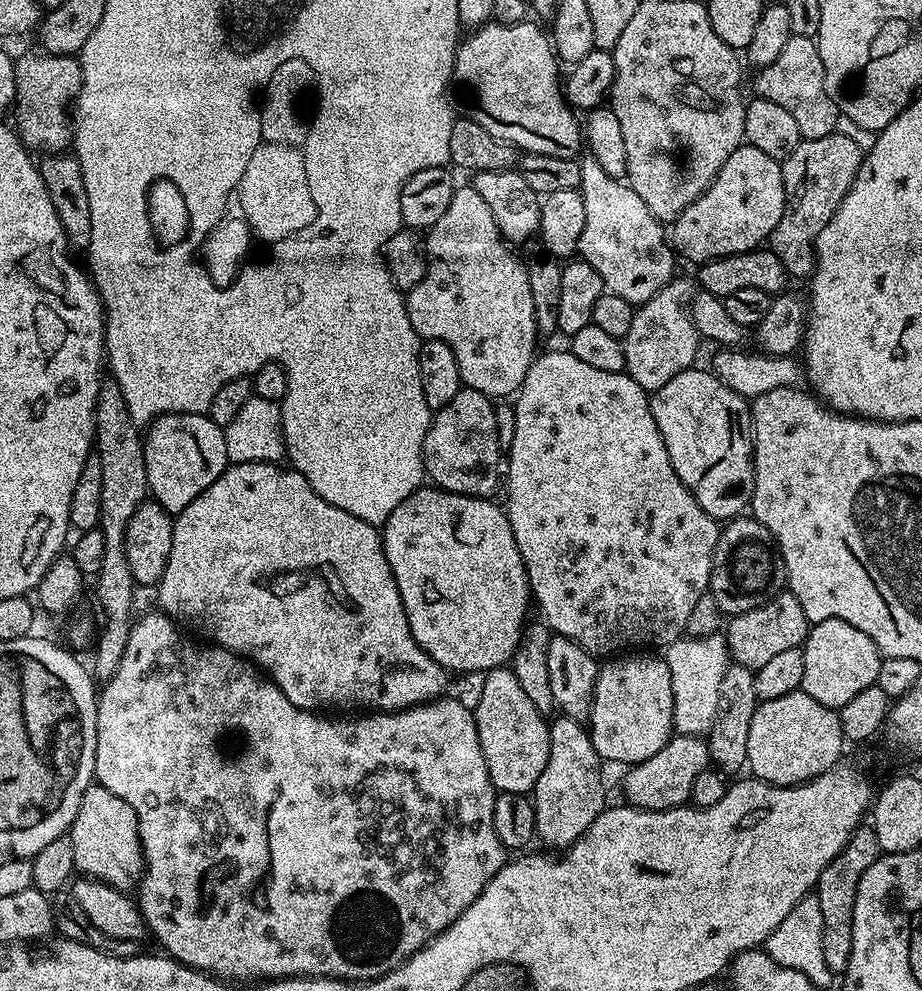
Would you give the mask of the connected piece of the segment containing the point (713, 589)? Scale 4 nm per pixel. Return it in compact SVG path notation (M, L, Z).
M751 515L733 518L720 529L720 537L712 555L712 573L708 587L721 612L729 617L749 612L772 599L785 587L784 570L780 554L770 530Z

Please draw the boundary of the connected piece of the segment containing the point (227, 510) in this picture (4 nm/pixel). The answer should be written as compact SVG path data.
M279 463L261 464L232 464L224 469L216 481L210 486L206 486L206 490L202 490L202 494L198 494L198 498L194 498L194 502L190 502L190 506L186 506L186 510L175 513L172 522L172 541L170 542L170 558L166 562L166 570L162 574L159 584L155 585L156 600L159 611L166 616L171 616L173 620L181 625L193 624L196 628L201 628L207 639L213 645L225 648L227 652L235 652L236 655L251 660L261 672L265 673L268 679L273 680L275 684L282 690L282 694L286 694L286 698L290 698L290 702L294 702L294 706L306 708L309 710L328 710L324 708L360 708L356 710L372 709L378 712L401 712L403 708L412 708L416 704L427 704L430 700L443 697L445 695L444 687L450 679L449 673L438 662L434 662L434 658L430 658L430 654L426 654L426 650L422 650L422 646L418 646L418 642L414 638L414 634L410 630L410 622L406 618L406 610L402 606L402 598L398 594L398 582L394 582L394 574L390 570L390 562L386 562L386 550L384 549L384 537L381 529L377 525L370 522L362 522L362 518L354 518L354 514L346 514L346 510L338 510L338 506L330 506L330 502L326 502L318 494L314 494L314 490L310 486L310 482L306 482L306 478L301 472L293 470L291 467L285 468Z

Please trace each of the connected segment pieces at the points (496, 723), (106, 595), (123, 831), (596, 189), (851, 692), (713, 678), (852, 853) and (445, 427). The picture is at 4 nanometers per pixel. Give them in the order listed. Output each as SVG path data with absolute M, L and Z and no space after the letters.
M511 667L493 668L483 677L480 697L474 703L478 742L497 793L531 793L550 758L549 721L522 690Z
M115 382L100 385L96 403L96 439L94 456L102 466L102 514L98 531L104 536L106 550L102 554L102 570L94 578L96 600L104 615L104 629L99 629L94 640L96 653L92 656L90 671L97 681L110 679L122 654L126 650L128 635L134 623L132 616L132 588L134 581L130 566L126 562L126 528L134 510L149 499L148 479L146 478L146 458L141 429L130 418L130 410L122 398L122 390Z
M93 782L86 794L82 794L78 814L70 829L76 872L121 890L135 889L144 870L144 851L137 830L134 806Z
M591 154L585 155L580 160L580 169L582 178L578 191L582 198L582 206L586 206L586 226L582 226L579 255L586 262L590 262L594 270L598 270L598 278L602 278L607 291L618 294L618 298L626 298L626 302L633 306L644 304L650 298L654 298L654 294L661 292L669 280L673 279L675 272L672 271L678 263L666 235L665 225L657 220L654 214L650 214L650 206L646 206L646 202L642 202L638 194L634 194L630 185L624 180L615 180L613 176L606 174L606 170L598 166L598 162Z
M823 620L812 624L802 647L806 658L806 674L802 674L801 689L810 694L814 702L822 702L822 706L839 710L846 706L846 702L850 702L850 698L866 690L866 686L876 683L882 659L880 652L874 642L870 642L862 630L850 626L850 622Z
M720 634L714 636L685 635L673 644L668 645L666 659L670 666L670 682L674 686L673 729L681 736L695 734L701 738L707 737L714 725L714 718L717 713L718 692L721 689L722 676L726 674L730 663L727 639Z
M861 826L846 842L844 849L822 870L818 878L814 894L818 898L818 906L822 906L822 954L826 958L826 966L834 974L842 974L850 962L850 949L854 947L854 902L858 898L858 882L862 882L862 874L874 866L881 856L876 832L871 826Z
M461 387L454 399L446 406L435 409L432 425L424 439L424 466L426 476L435 487L445 492L457 492L463 496L491 497L496 488L496 479L502 476L502 449L498 442L496 404L493 397L473 388Z

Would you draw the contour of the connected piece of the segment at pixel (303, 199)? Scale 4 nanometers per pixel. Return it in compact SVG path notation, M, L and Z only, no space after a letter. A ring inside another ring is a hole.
M262 142L259 147L252 151L250 162L246 162L246 174L242 174L238 189L238 200L240 196L239 211L248 217L257 241L265 240L269 247L285 242L285 240L299 236L318 218L318 201L312 192L310 174L305 168L303 153L297 148L286 145L276 145Z

